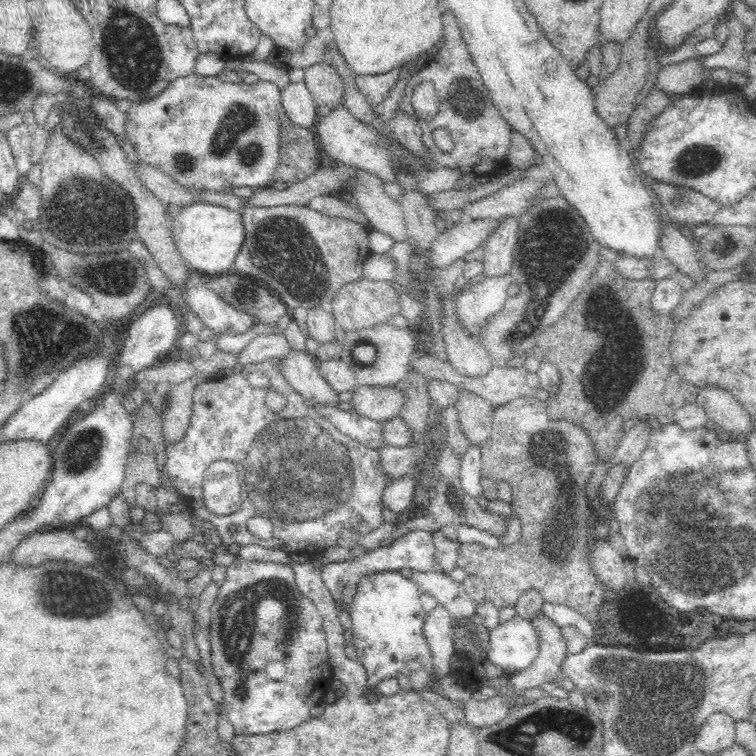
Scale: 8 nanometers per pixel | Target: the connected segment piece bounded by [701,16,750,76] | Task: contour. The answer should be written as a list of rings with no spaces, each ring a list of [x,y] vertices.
[[[731,17],[727,20],[728,36],[724,48],[716,55],[703,57],[701,65],[703,69],[726,68],[729,72],[744,72],[750,75],[748,71],[748,62],[746,62],[746,50],[744,46],[748,27],[746,27],[737,17]]]

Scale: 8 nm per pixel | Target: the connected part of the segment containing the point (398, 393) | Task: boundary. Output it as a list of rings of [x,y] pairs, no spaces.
[[[366,384],[358,387],[352,394],[352,410],[360,416],[376,422],[385,422],[398,417],[406,402],[405,393],[396,386],[370,387]]]

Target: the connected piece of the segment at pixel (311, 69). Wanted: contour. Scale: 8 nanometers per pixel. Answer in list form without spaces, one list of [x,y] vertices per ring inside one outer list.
[[[325,61],[309,66],[305,69],[303,80],[316,101],[319,116],[342,106],[344,83],[331,62]]]

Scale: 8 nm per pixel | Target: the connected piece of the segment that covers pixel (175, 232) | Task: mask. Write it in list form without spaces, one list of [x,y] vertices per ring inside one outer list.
[[[192,202],[181,207],[169,223],[172,237],[182,260],[202,280],[229,274],[245,242],[242,213],[209,202]]]

